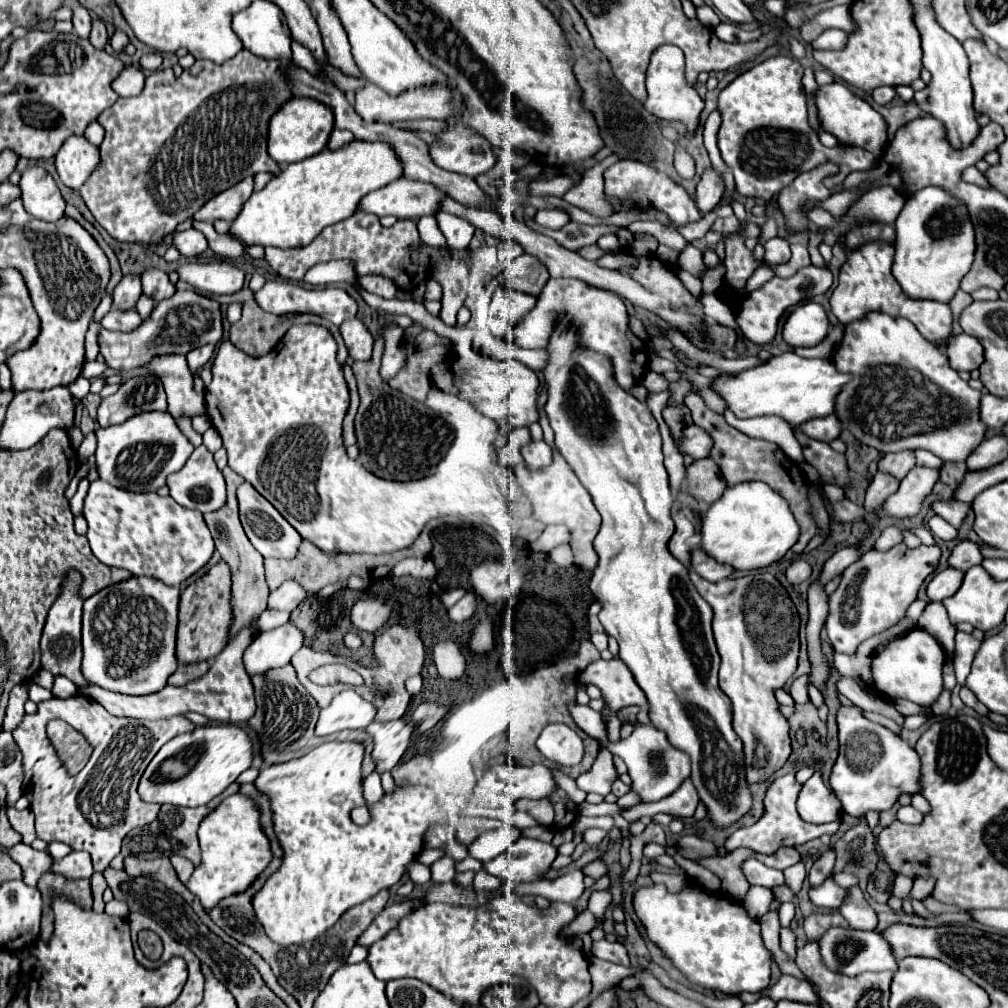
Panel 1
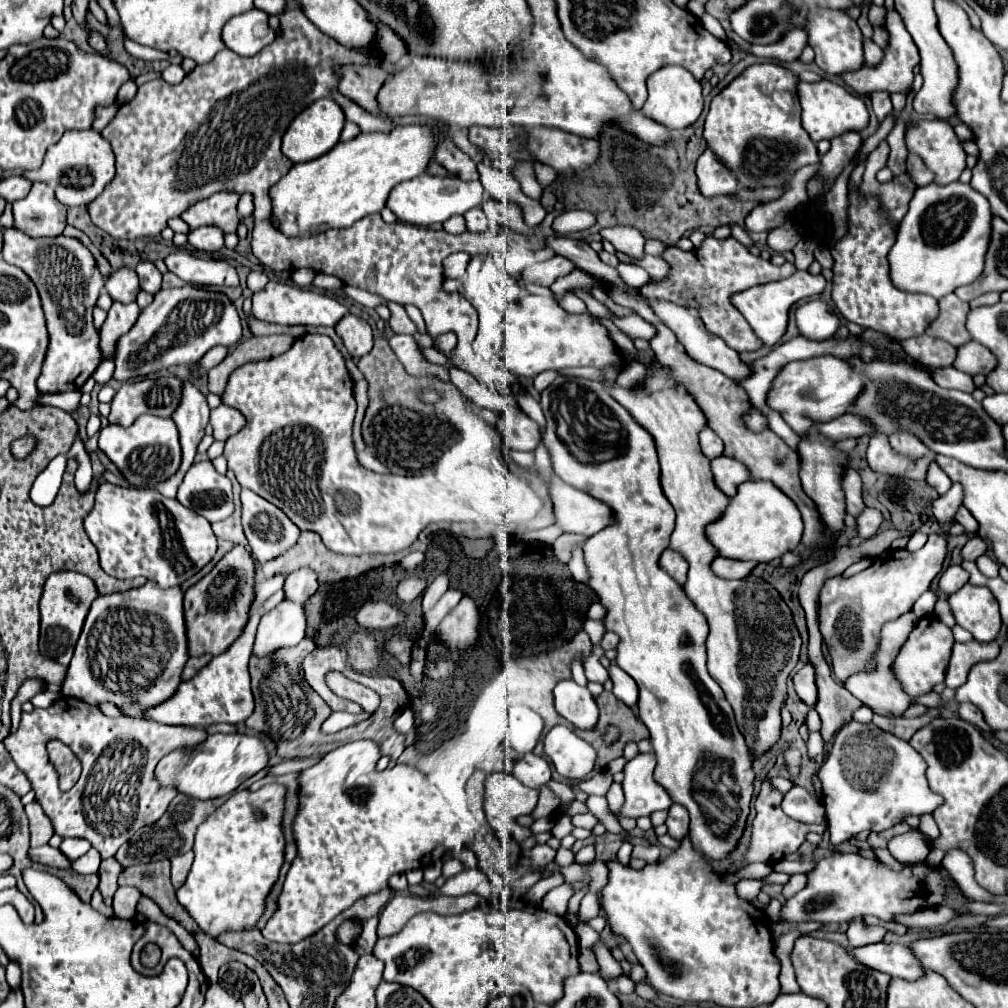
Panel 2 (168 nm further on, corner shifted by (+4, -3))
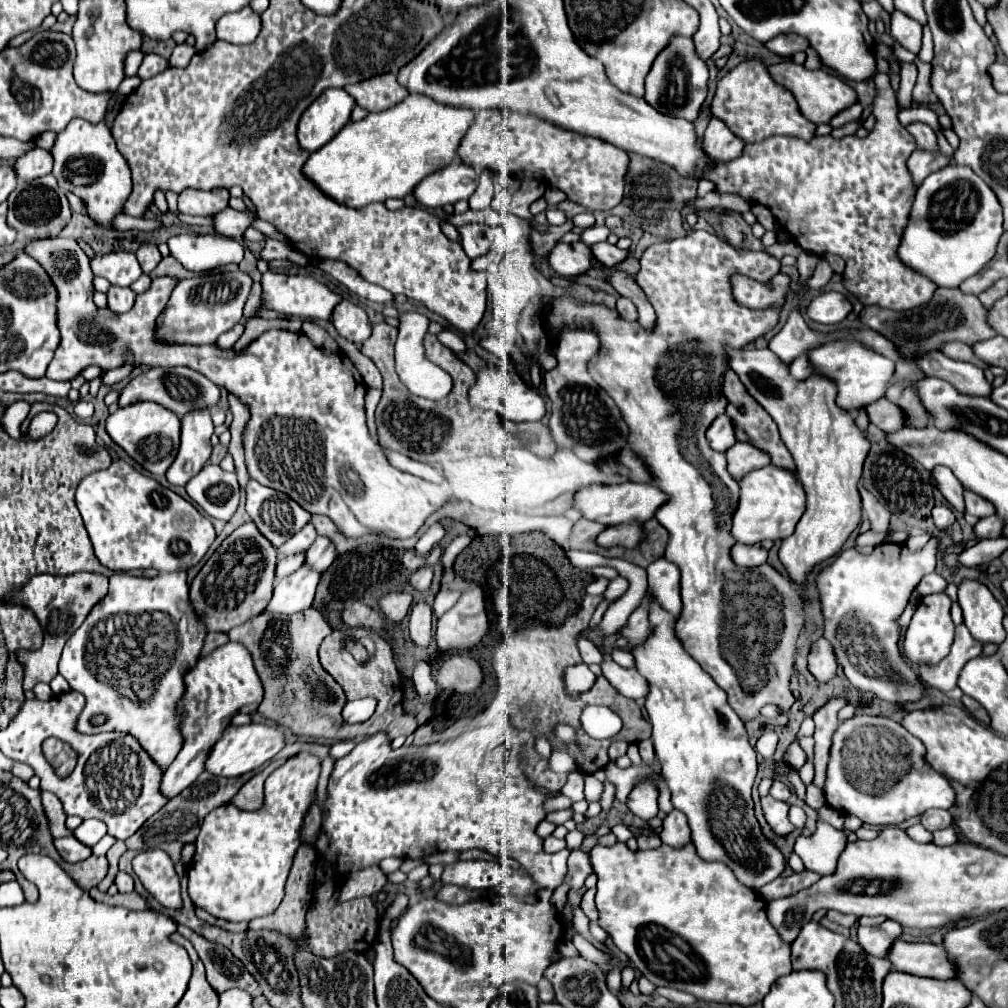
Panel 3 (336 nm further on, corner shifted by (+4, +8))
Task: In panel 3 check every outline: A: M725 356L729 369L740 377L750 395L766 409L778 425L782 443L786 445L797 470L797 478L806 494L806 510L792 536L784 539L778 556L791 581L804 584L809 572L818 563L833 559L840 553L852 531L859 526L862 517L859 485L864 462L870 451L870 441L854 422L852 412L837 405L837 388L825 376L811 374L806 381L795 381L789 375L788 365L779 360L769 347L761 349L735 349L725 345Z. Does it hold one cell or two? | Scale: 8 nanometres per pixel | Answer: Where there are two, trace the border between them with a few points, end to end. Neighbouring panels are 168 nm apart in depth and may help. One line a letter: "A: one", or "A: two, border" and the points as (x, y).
A: one

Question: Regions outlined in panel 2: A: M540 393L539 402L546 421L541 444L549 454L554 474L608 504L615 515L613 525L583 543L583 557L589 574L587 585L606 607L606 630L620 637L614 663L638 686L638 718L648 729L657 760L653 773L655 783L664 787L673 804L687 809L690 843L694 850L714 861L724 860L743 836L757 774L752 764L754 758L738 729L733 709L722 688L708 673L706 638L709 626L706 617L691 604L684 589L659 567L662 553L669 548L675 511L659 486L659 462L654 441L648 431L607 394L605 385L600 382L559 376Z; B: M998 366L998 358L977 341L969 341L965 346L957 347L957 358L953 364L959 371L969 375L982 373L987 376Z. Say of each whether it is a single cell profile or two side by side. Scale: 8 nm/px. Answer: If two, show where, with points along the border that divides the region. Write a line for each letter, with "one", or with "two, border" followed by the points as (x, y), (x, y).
A: one
B: one

